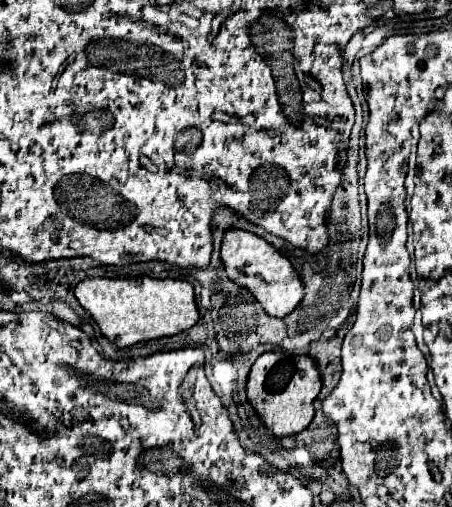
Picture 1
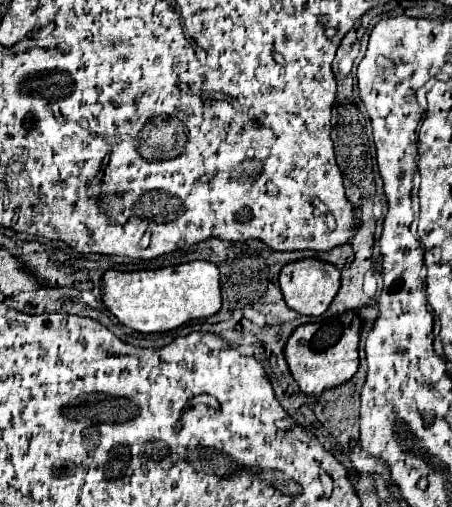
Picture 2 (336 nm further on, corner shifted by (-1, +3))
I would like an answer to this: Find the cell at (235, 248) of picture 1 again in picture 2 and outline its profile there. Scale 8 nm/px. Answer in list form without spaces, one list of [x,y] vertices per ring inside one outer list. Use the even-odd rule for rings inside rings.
[[[300,259],[294,263],[286,263],[286,267],[282,267],[278,281],[284,301],[290,309],[302,315],[322,315],[340,289],[340,271],[334,265],[320,259]]]

